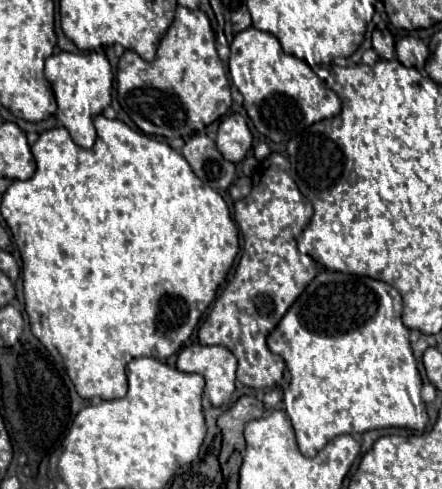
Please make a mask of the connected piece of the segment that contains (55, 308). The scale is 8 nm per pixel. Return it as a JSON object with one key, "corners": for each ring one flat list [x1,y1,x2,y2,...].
{"corners":[[105,116,95,118,97,140,91,150,79,148,65,128,53,128,39,136,39,140,31,146,35,156,37,170,29,180,15,180,7,192,3,194,1,214,7,226,13,232,15,244,21,252,23,260,23,284,25,284,25,310,29,314,29,324,33,336,49,351,58,372,65,372,75,384,79,396,83,398,101,398,115,400,127,394,127,364,137,356,149,356,165,360,179,352,183,342,195,330,199,318,212,304,217,296,221,282,227,278,227,272,233,266,233,260,239,252,239,232,231,220,229,208,221,194,213,188,207,188,193,172,187,160,179,152,175,152,169,144,159,142,140,130,131,130,127,124,119,120,107,120]]}

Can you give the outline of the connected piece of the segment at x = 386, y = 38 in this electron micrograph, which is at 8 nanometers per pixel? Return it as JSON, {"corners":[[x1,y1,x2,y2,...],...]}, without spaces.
{"corners":[[375,30,373,32,373,48,383,60,393,60,395,58,395,40,389,32]]}

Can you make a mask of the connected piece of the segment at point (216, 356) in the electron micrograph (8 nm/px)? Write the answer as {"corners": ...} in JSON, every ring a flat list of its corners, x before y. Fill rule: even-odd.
{"corners":[[189,344,179,352,177,368,205,378,205,394,213,406,225,406,235,392,237,358,223,346]]}

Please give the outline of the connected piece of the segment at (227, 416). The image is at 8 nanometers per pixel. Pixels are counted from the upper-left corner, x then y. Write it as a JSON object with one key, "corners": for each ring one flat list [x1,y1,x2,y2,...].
{"corners":[[241,396,227,412,223,412,217,420,217,426,222,434,222,447,218,455,221,465,224,465,234,451,245,450,243,431,245,424,253,418,261,418,265,412,263,402,255,396]]}

